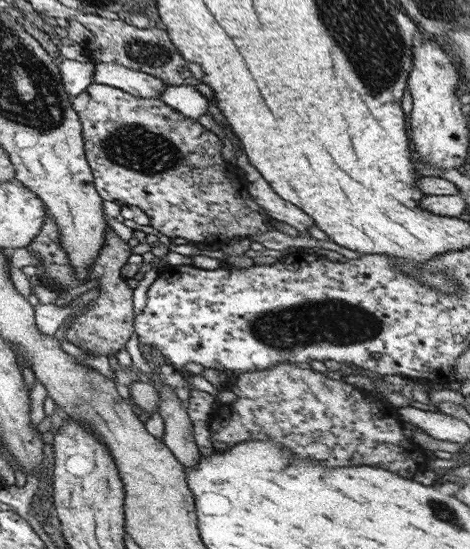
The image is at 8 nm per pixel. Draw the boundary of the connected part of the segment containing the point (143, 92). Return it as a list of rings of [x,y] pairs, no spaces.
[[[101,62],[93,65],[93,83],[112,86],[135,97],[148,100],[159,98],[159,93],[165,87],[158,78],[119,64]]]

